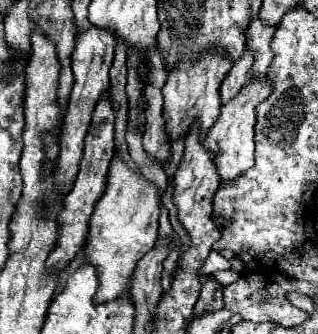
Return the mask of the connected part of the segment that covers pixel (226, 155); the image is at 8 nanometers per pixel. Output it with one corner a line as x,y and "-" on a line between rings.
268,75
264,79
250,77
248,83
238,91
238,95
222,105
216,123
210,127
208,137
204,139
204,145
208,145
212,153
216,153
216,167
220,169
222,181
236,179
236,175
254,165
256,105
264,101
270,93
272,93
272,79

